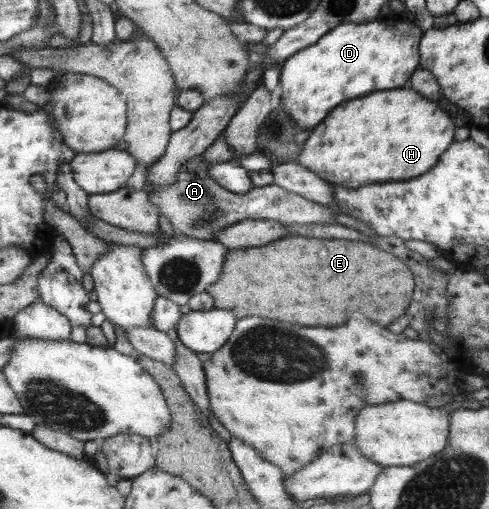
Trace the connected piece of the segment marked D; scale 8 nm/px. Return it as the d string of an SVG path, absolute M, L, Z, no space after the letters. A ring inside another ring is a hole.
M386 19L334 27L314 45L298 51L281 65L278 93L284 111L299 130L313 130L344 101L374 91L404 87L418 67L419 41L423 33L414 21L387 23Z

